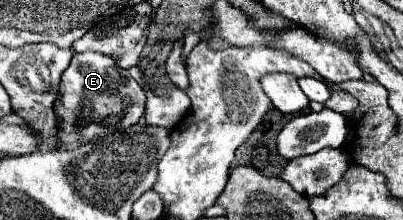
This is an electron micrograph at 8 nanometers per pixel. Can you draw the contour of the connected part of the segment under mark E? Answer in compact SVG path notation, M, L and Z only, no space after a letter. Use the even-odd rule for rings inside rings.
M80 52L74 54L70 66L62 74L60 92L56 100L56 116L60 120L58 138L62 148L72 148L86 144L88 140L102 138L108 128L126 130L134 126L140 116L144 116L146 96L128 70L116 66L116 62L100 52ZM64 120L74 120L70 130L64 128Z

